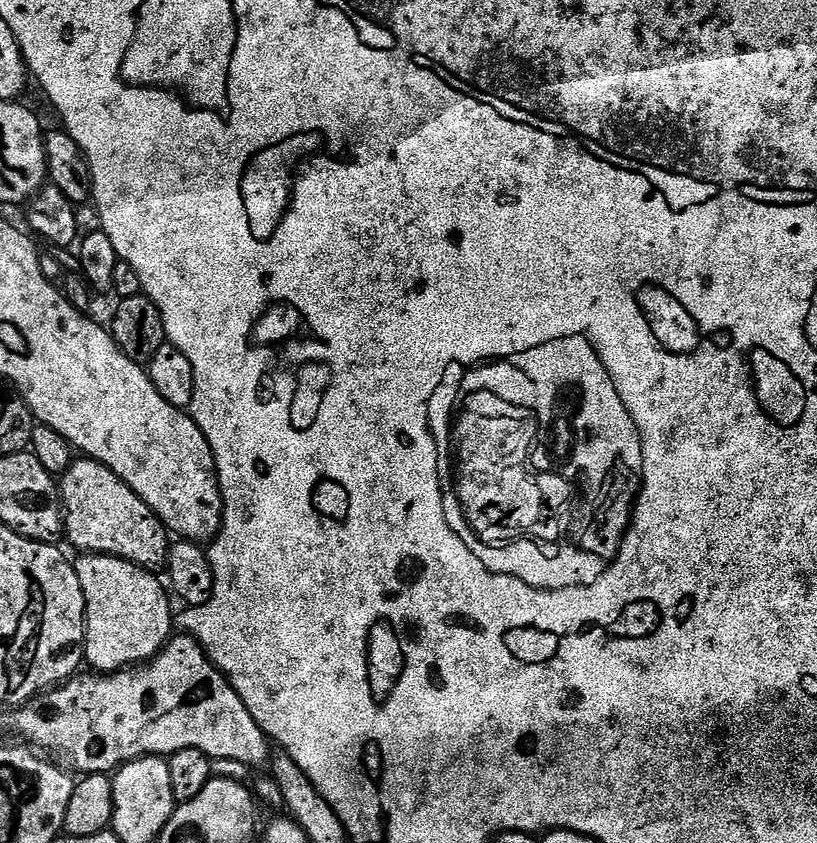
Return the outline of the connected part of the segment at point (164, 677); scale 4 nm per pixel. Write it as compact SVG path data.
M176 634L151 660L107 674L77 674L63 684L49 688L19 705L12 716L12 728L25 736L29 745L54 757L55 763L72 774L112 774L121 764L143 756L173 756L178 750L202 750L214 762L229 760L260 768L269 763L270 741L254 722L250 710L238 698L224 673L213 664L193 636Z

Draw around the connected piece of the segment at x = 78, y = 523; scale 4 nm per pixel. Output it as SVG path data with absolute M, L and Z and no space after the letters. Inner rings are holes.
M87 458L73 459L72 464L59 477L58 487L60 489L60 502L64 510L64 536L80 554L95 554L98 556L117 556L131 564L137 564L139 568L149 570L163 569L168 559L170 547L170 533L161 520L106 466L102 466L96 460Z

